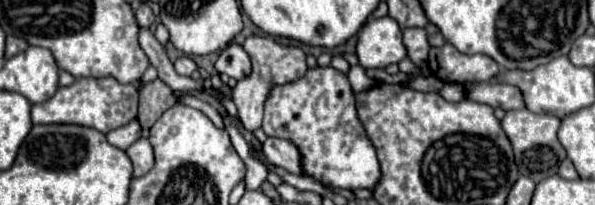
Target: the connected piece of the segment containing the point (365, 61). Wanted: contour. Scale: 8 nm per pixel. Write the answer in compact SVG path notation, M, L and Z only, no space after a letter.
M392 17L370 19L358 33L356 57L364 69L388 67L406 57L402 31Z

